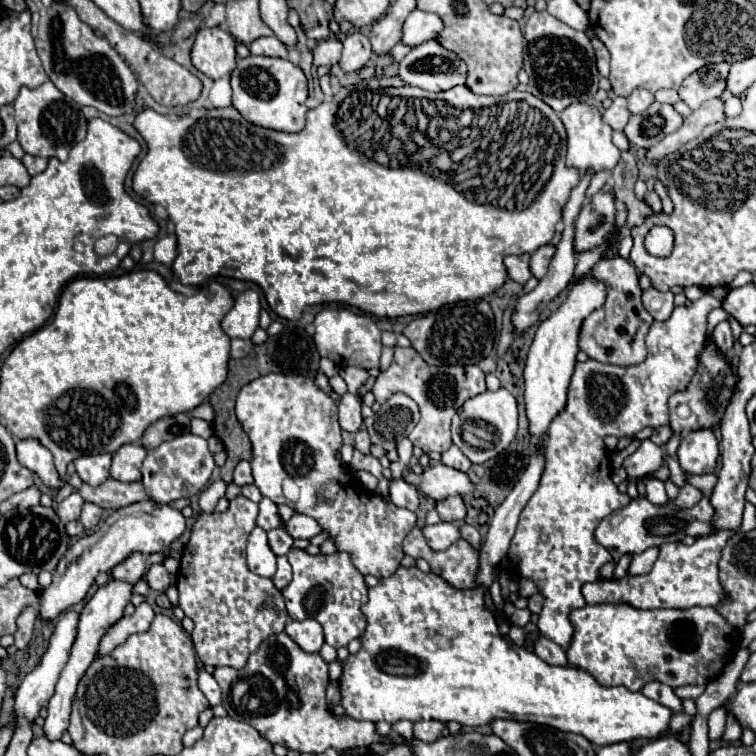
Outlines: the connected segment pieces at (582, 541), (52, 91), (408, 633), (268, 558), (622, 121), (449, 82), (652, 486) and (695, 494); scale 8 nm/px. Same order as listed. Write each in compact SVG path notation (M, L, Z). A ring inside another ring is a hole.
M705 292L703 298L699 298L697 302L691 304L691 308L687 308L687 306L677 306L677 308L673 310L673 314L671 314L667 320L663 320L663 322L653 322L653 326L651 326L651 330L649 330L649 334L647 334L647 348L649 348L649 354L647 354L645 362L641 362L639 366L621 368L621 366L601 364L601 362L595 362L595 360L577 362L577 366L575 366L575 374L573 374L571 386L569 386L567 406L565 406L565 410L553 420L553 424L551 424L551 428L549 428L549 442L547 442L547 446L545 446L545 448L549 448L549 462L547 462L547 466L545 466L545 470L543 470L543 474L541 474L541 482L539 482L537 492L531 496L531 500L529 500L527 506L525 506L525 510L521 512L521 518L519 518L519 526L517 526L515 538L511 540L511 548L509 548L509 552L507 552L509 558L515 558L515 560L517 560L517 572L519 572L519 576L531 578L531 580L537 584L537 588L541 590L541 594L545 596L545 604L543 604L543 610L541 610L539 622L537 622L539 632L541 632L543 636L547 636L549 640L555 640L555 644L559 644L563 650L567 650L567 644L571 644L571 632L573 632L573 628L571 628L569 614L571 614L575 608L583 608L583 606L585 606L585 600L583 600L583 596L581 596L581 586L583 586L585 582L595 582L595 580L599 578L599 568L601 568L605 562L611 562L611 560L613 560L613 556L607 552L607 548L603 548L603 546L595 540L595 528L597 528L597 524L599 524L603 518L607 518L611 512L615 512L615 510L619 510L619 508L623 508L623 506L627 506L627 504L631 502L631 498L629 498L627 494L621 494L621 492L617 490L617 486L611 482L611 476L609 476L609 468L611 468L611 466L609 466L609 454L607 454L607 448L605 448L605 444L603 444L603 438L609 435L618 438L625 436L629 437L637 434L637 432L641 432L641 430L647 428L647 426L657 428L657 426L669 424L667 400L669 400L671 394L675 394L675 392L687 388L687 384L691 382L691 378L693 378L693 374L695 374L695 370L697 370L697 356L699 356L699 352L703 350L703 346L705 346L707 314L709 314L713 308L719 308L719 306L721 306L721 300L717 300L717 298L713 298L709 292Z
M51 80L33 90L23 86L13 106L17 122L17 140L21 148L31 156L57 158L63 162L67 160L69 150L87 134L87 120L81 112L81 106L75 100L63 96L63 92L59 92Z
M401 566L393 576L381 578L375 588L369 588L369 602L361 606L361 612L367 618L361 650L347 656L339 678L341 706L353 720L385 720L389 724L399 720L455 720L461 726L481 726L493 718L513 718L553 726L561 732L583 734L597 746L653 740L669 730L671 708L641 692L629 692L623 686L601 686L581 668L549 666L533 652L517 648L509 638L503 638L493 614L485 608L483 588L457 590L433 572L425 574L415 566Z
M257 526L249 536L247 566L251 572L255 572L263 578L273 578L275 562L277 562L277 556L271 552L271 548L267 544L267 532Z
M615 98L613 104L603 112L603 122L609 124L613 130L623 130L629 120L629 108L627 98Z
M429 40L421 46L415 46L399 62L397 76L407 86L417 86L429 92L443 92L465 84L467 68L453 52L437 44L437 40Z
M647 480L647 500L655 504L665 504L669 500L665 494L665 484L661 480Z
M683 484L681 492L679 492L677 500L675 500L675 504L679 508L693 508L699 500L701 500L701 492L695 486L691 486L691 484Z

